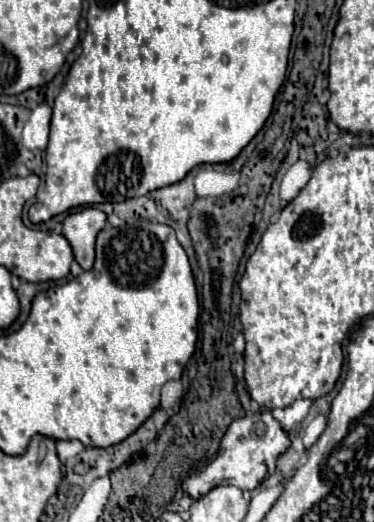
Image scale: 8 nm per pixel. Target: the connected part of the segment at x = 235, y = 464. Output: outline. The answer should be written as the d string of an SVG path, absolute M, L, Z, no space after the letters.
M263 411L263 413L253 413L253 415L245 415L237 421L233 421L225 433L225 437L221 439L221 447L219 447L219 455L199 473L193 473L185 479L183 489L193 497L199 499L205 493L209 493L211 489L219 487L219 485L235 485L241 491L253 491L267 475L269 475L269 467L267 467L267 459L265 453L269 451L269 461L271 461L271 471L275 471L275 461L281 453L285 453L291 447L291 441L287 437L287 433L281 429L281 425L273 419L271 411Z

